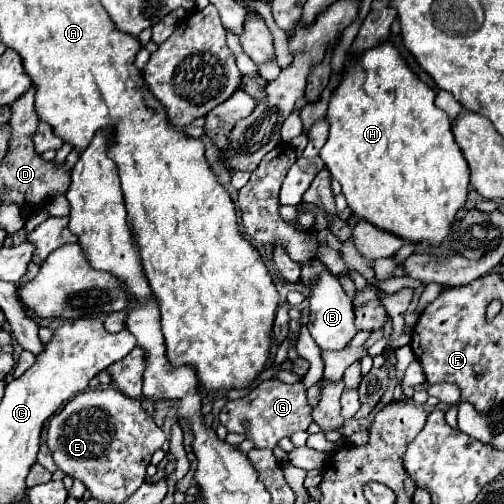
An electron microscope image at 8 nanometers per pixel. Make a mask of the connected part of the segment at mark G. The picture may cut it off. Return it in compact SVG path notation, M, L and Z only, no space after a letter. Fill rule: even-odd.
M269 379L259 383L249 395L227 401L219 413L219 421L227 427L227 433L239 433L253 441L255 449L273 449L283 437L291 437L297 431L307 431L311 423L311 407L307 403L303 383L289 385L279 379Z

